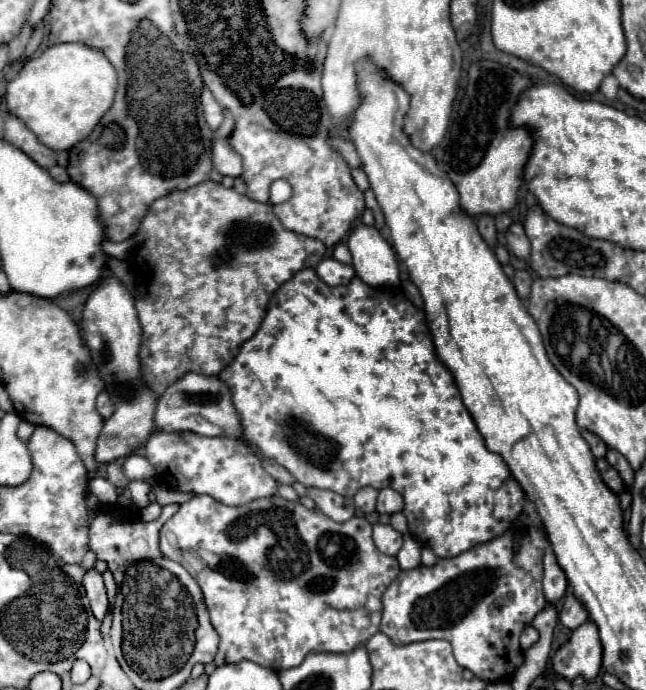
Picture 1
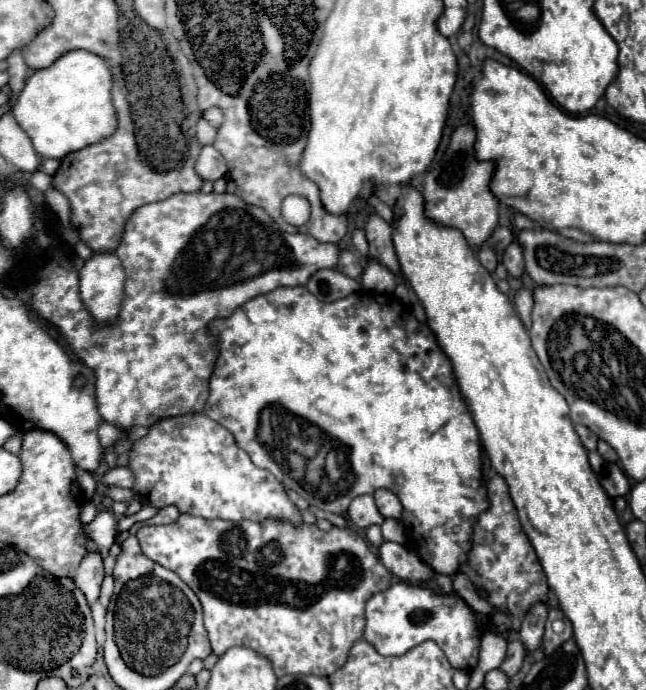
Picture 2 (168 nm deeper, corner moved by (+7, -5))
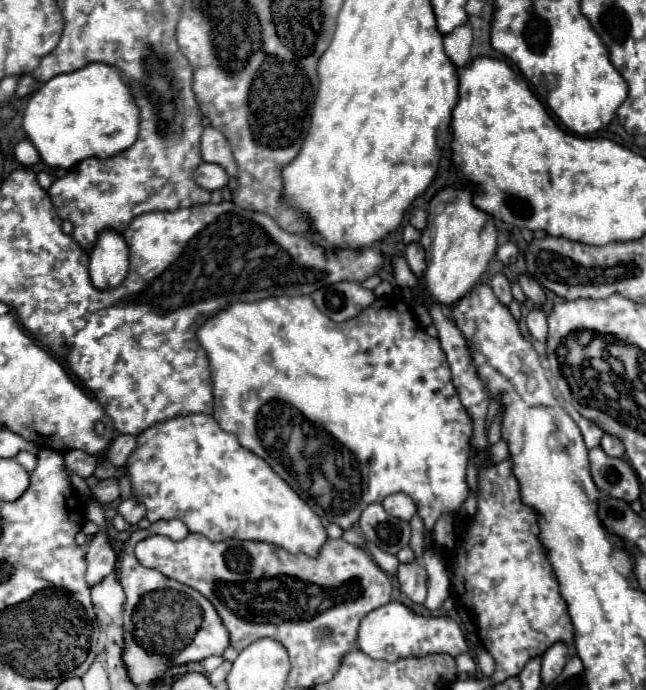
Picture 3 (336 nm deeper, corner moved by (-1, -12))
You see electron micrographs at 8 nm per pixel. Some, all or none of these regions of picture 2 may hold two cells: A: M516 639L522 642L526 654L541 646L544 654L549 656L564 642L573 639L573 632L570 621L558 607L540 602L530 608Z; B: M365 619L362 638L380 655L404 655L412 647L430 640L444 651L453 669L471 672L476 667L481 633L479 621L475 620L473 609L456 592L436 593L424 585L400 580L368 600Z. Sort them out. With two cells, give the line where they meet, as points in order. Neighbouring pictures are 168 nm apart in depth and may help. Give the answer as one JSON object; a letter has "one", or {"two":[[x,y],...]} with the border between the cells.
{"A":{"two":[[550,606],[540,641],[541,645]]},"B":"one"}

